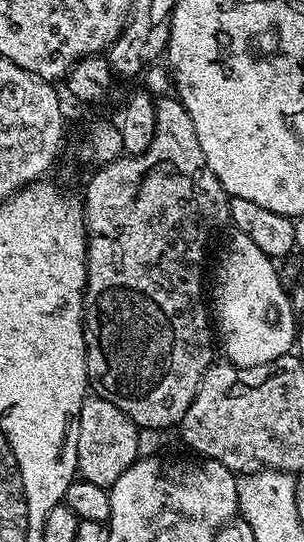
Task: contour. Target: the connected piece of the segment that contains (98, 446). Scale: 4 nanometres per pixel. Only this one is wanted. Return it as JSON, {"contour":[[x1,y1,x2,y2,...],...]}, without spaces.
{"contour":[[102,397,84,399,77,433,78,474,85,481,93,481,93,485,110,488,140,458,139,435,140,428,117,405]]}

